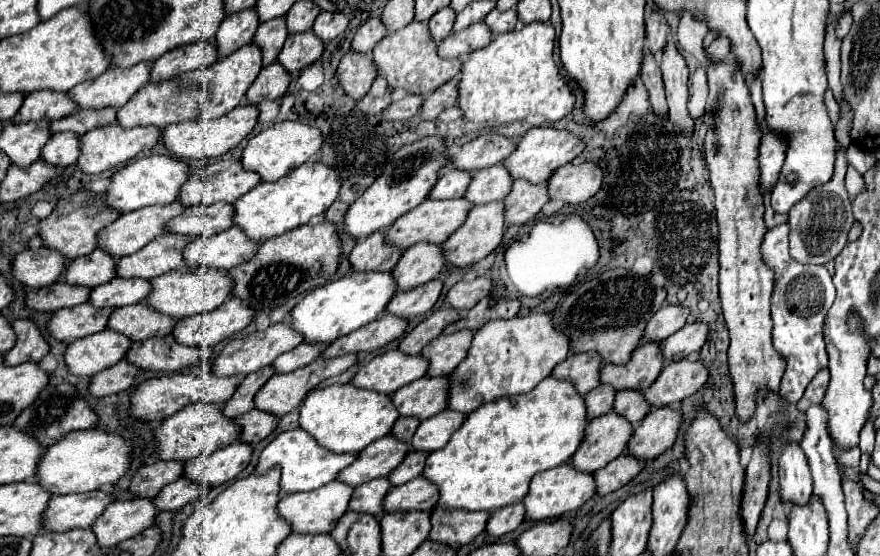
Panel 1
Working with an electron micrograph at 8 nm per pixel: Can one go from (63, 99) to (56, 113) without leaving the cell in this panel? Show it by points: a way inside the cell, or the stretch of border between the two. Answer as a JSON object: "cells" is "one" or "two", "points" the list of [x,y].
{"cells":"one","points":[[60,106]]}

